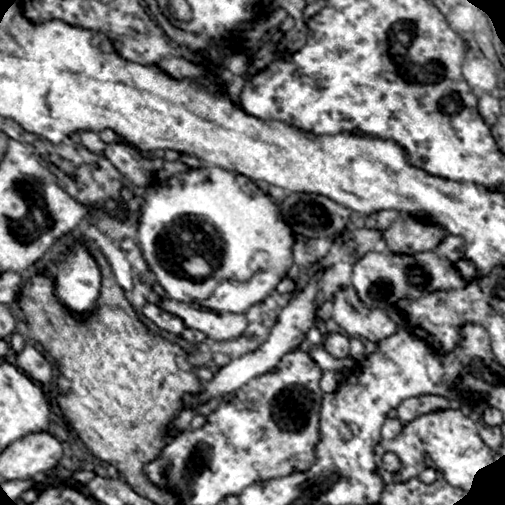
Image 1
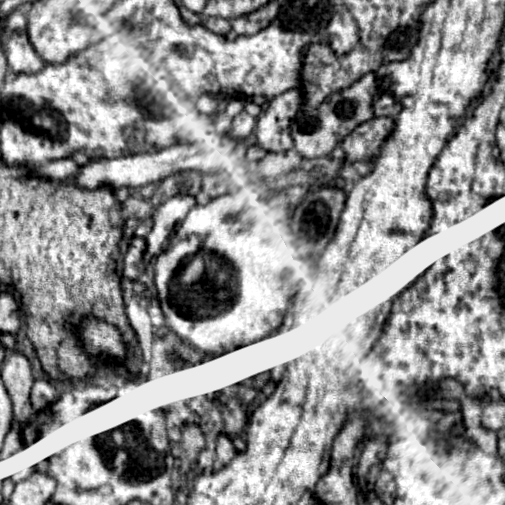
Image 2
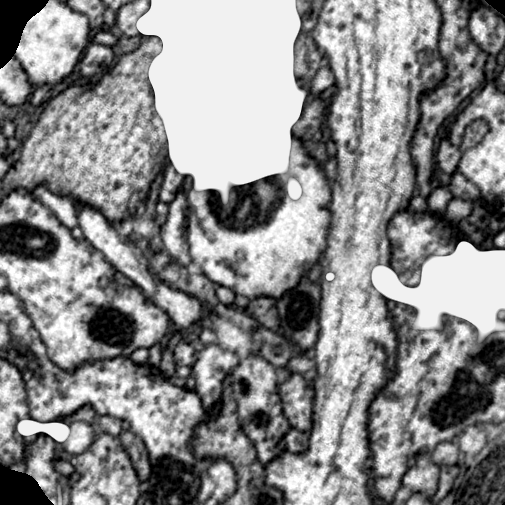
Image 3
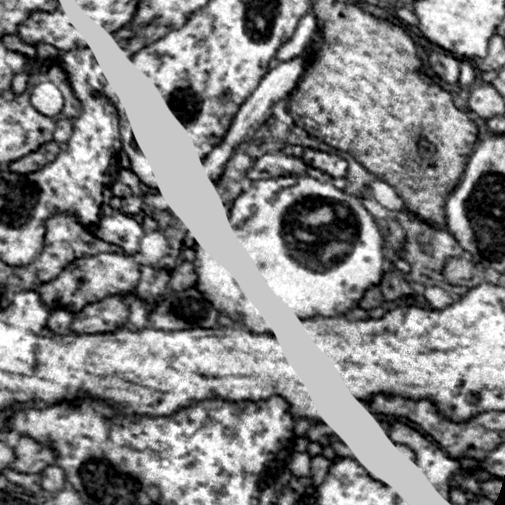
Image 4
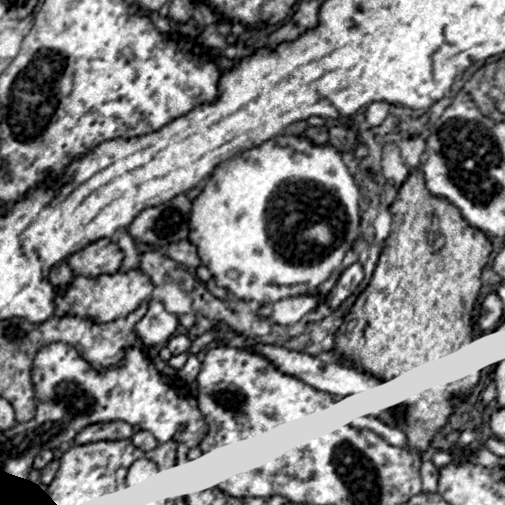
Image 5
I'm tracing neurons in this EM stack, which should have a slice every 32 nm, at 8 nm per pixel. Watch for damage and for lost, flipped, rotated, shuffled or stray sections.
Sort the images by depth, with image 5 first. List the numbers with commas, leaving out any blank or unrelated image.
5, 4, 3, 2, 1

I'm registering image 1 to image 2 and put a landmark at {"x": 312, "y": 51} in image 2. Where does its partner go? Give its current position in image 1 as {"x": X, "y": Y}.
{"x": 439, "y": 347}

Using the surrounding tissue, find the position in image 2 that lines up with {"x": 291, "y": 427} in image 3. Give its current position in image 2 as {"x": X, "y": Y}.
{"x": 372, "y": 116}

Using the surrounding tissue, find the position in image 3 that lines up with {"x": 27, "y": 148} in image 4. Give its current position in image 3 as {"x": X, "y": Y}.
{"x": 125, "y": 464}

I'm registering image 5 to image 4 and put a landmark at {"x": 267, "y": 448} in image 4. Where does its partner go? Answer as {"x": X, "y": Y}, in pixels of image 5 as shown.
{"x": 186, "y": 65}

